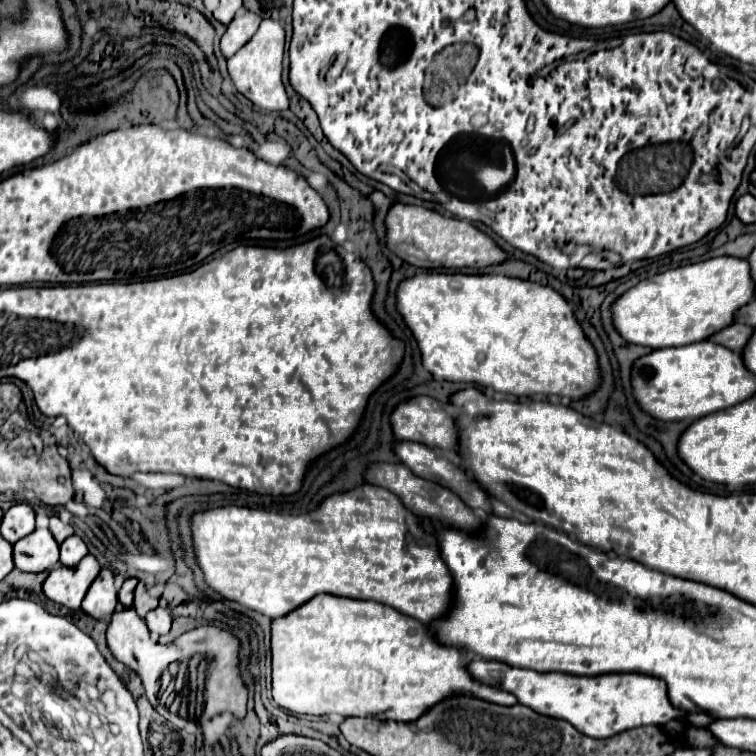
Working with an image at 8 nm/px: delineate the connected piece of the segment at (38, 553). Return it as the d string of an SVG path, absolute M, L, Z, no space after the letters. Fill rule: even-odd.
M36 529L28 537L14 543L14 565L20 571L48 571L60 561L60 545L50 529Z

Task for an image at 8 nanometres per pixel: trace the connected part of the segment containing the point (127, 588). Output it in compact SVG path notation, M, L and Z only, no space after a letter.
M126 579L122 589L118 591L118 599L122 601L124 607L130 607L132 605L132 597L134 597L134 587L136 587L138 579Z

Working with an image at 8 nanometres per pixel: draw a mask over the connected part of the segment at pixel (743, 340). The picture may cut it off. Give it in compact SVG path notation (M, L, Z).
M730 325L726 327L724 331L716 333L714 337L710 337L710 341L714 343L720 343L732 351L744 351L744 347L748 345L748 339L752 337L754 333L754 327L748 327L748 325Z

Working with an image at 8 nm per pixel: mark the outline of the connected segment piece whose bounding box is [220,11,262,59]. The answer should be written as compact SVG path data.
M252 11L236 13L236 17L228 25L228 29L226 29L226 33L222 35L222 41L220 41L220 49L222 49L224 57L230 59L238 49L242 49L252 39L252 35L258 31L260 21L262 19Z

